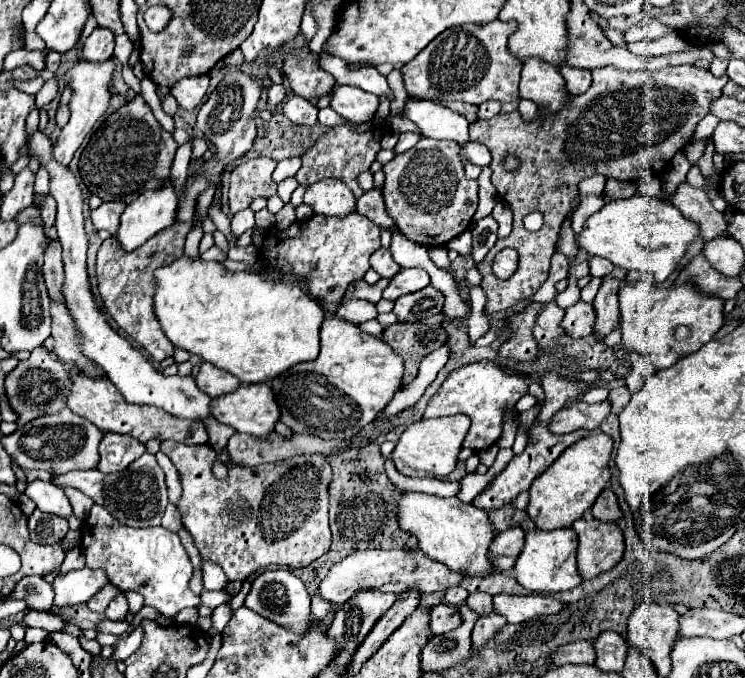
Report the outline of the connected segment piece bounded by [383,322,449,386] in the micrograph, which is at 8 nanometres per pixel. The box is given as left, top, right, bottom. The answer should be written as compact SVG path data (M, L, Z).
M413 322L413 324L391 324L383 332L383 340L403 356L405 360L405 376L403 376L403 386L411 384L417 376L421 360L437 350L439 346L447 344L447 330L439 324L423 324L423 322Z

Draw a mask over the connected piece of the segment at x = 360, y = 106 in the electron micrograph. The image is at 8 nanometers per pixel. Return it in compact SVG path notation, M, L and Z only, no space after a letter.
M337 86L331 94L331 108L353 124L369 122L379 108L379 96L355 86Z

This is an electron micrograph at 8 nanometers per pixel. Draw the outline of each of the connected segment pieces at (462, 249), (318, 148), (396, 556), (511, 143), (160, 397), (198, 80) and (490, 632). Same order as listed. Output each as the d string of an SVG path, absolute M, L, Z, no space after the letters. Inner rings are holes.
M465 230L463 234L455 236L455 240L451 240L451 244L447 244L447 246L449 246L449 248L453 248L453 250L457 250L457 252L459 252L459 256L469 258L469 256L471 256L471 246L473 246L471 232L469 232L469 230Z
M351 124L331 128L327 134L323 134L317 140L317 144L313 148L309 148L303 154L303 166L297 172L299 184L313 184L313 182L324 178L341 178L343 182L347 182L351 192L359 198L363 194L363 190L357 184L357 176L363 170L369 170L369 166L375 162L375 156L379 152L381 136L383 136L381 128L375 128L375 130L369 130L369 132L363 132L363 134L355 132L351 128Z
M403 548L403 550L363 550L347 556L339 564L331 566L327 578L319 584L317 596L323 600L329 600L333 604L343 604L343 600L349 600L359 588L379 588L383 592L405 592L405 590L417 590L417 592L439 592L447 590L451 586L457 586L463 576L457 572L451 572L445 564L439 564L423 554L423 550L415 548Z
M691 64L683 66L667 66L659 72L623 72L617 68L597 68L593 70L593 86L571 98L571 104L563 108L557 114L543 112L545 120L537 122L523 122L519 112L499 112L497 116L489 120L475 120L469 124L469 138L473 142L481 142L489 148L493 160L493 176L491 184L497 188L497 192L505 192L503 200L511 206L513 210L513 230L507 238L497 240L495 246L489 250L485 260L479 264L479 272L483 274L483 290L487 294L487 304L485 312L487 314L497 314L497 312L507 312L519 302L531 300L531 296L539 290L539 286L547 280L549 274L549 262L555 252L555 242L557 234L561 228L561 222L569 216L571 212L571 202L577 196L577 186L583 178L603 174L605 178L615 178L615 180L637 180L639 172L651 164L651 158L667 156L675 152L691 138L697 122L707 114L707 106L711 100L721 96L723 86L729 82L729 76L723 74L721 78L713 76L711 70L697 68ZM507 156L517 156L521 166L515 170L505 170L503 160ZM529 212L541 212L543 214L543 228L537 232L529 232L523 226L523 218ZM503 248L515 248L519 254L519 266L515 274L507 280L499 280L493 274L493 258L499 250Z
M33 132L27 136L27 148L29 158L37 158L39 166L43 166L49 172L49 196L57 200L57 234L63 246L63 264L65 264L65 284L63 294L67 300L67 310L71 312L73 320L77 322L77 328L81 328L83 334L83 352L87 358L95 360L107 374L107 378L119 388L119 392L125 396L131 404L151 404L165 412L169 412L175 418L187 418L203 422L211 418L211 404L213 398L201 392L193 380L193 376L163 376L159 370L155 370L149 360L137 352L129 340L119 336L109 322L99 314L99 310L93 304L89 286L87 286L87 234L85 234L85 220L83 220L83 192L69 170L69 166L63 166L53 156L53 144L43 132Z
M195 76L195 78L185 78L177 82L171 88L171 94L175 96L177 104L183 106L183 110L193 110L195 106L201 104L205 92L209 88L209 76Z
M491 612L485 618L479 618L477 624L475 624L475 628L473 628L473 634L471 634L473 650L479 652L505 624L507 624L507 620L503 620L503 616L499 616L497 612Z

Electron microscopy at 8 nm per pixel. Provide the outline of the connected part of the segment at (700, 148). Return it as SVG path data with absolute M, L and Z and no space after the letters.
M705 140L695 142L695 144L689 144L687 150L685 150L685 156L687 156L687 160L689 160L691 164L695 164L695 162L699 162L699 158L703 156L703 152L705 152Z

